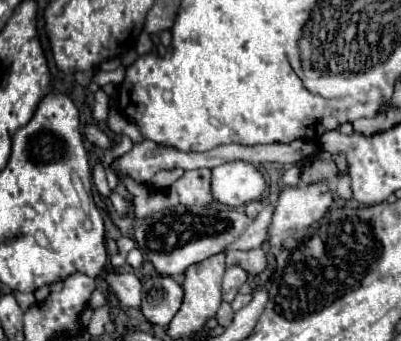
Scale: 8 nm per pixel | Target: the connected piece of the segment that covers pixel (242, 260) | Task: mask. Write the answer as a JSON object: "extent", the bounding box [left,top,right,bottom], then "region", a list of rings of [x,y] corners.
{"extent":[226,248,266,276],"region":[[[262,248],[246,252],[236,250],[226,254],[226,266],[242,266],[248,272],[248,276],[258,276],[266,270],[266,254],[262,252]]]}

